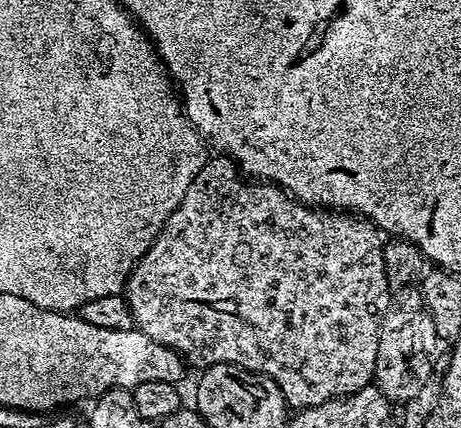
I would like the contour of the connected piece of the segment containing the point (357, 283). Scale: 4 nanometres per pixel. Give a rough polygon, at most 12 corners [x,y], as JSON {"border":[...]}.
{"border":[[207,158],[133,326],[287,408],[375,378],[384,232]]}

